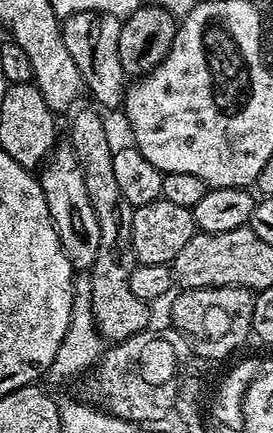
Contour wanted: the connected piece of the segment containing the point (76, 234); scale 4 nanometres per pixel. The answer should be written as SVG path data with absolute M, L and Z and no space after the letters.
M60 143L52 149L39 170L38 180L46 195L47 213L52 217L54 227L58 231L62 251L66 251L66 259L70 259L73 270L91 270L92 264L98 259L100 220L98 215L94 215L90 195L86 195L86 183L82 179L82 167L74 155L71 144Z

